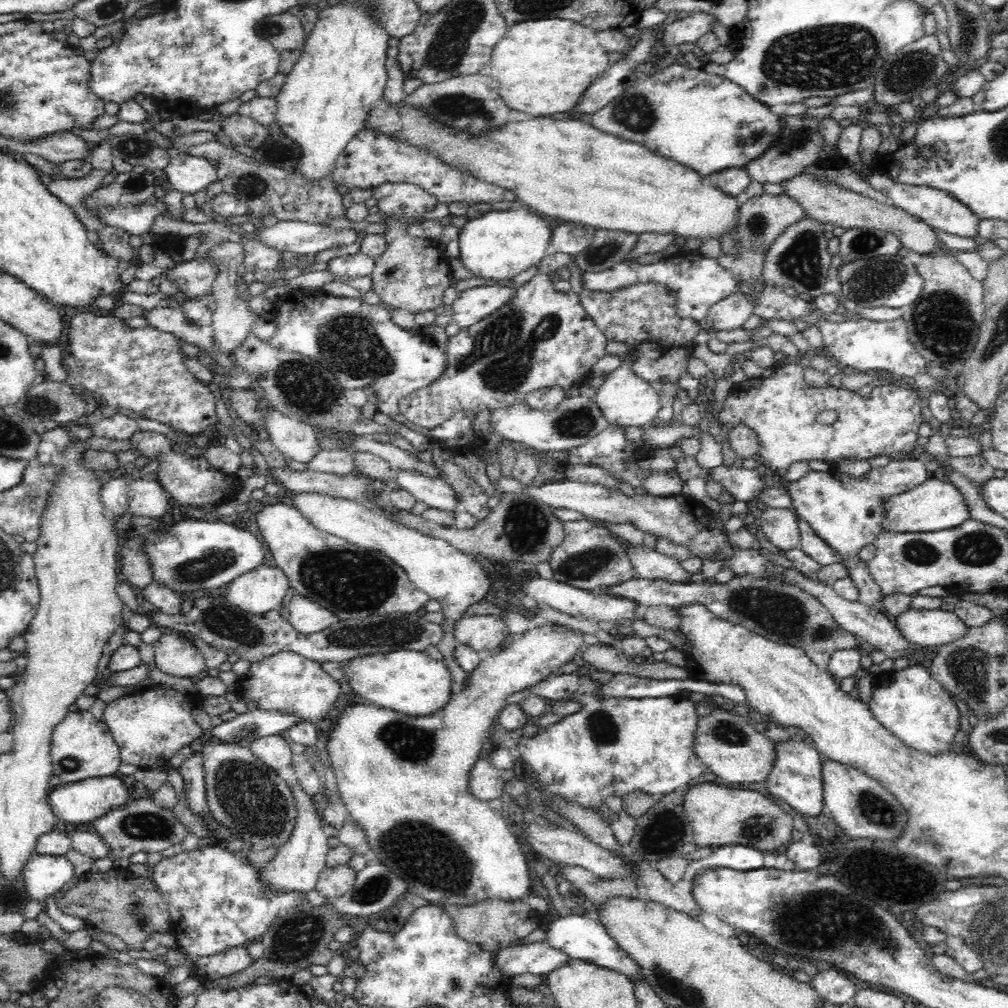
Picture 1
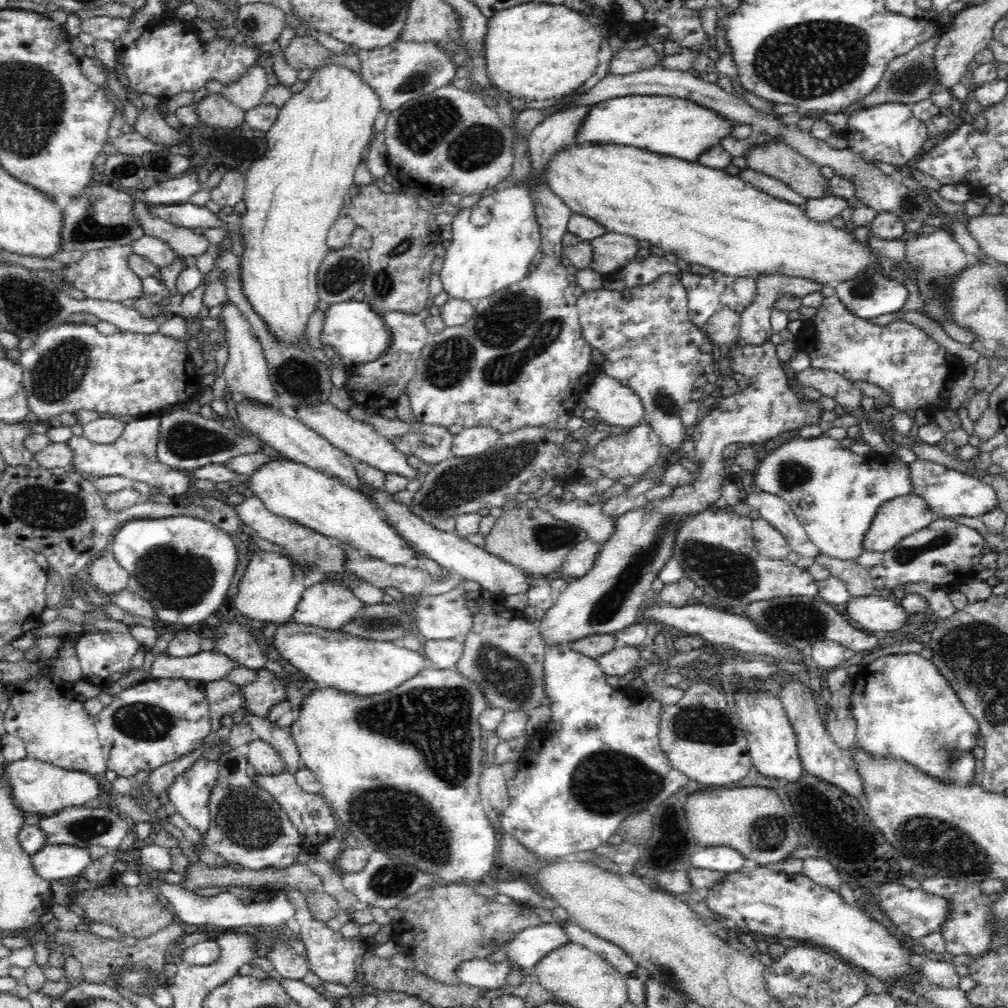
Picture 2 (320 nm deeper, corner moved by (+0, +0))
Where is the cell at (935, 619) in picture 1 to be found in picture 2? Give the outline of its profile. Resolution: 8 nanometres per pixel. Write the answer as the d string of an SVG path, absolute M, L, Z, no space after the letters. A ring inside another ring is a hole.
M878 596L854 598L846 604L846 614L867 632L892 632L905 625L904 607Z

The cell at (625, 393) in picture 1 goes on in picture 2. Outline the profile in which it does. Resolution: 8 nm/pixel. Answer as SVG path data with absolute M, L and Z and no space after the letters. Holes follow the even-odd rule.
M603 372L591 381L581 400L596 410L606 424L633 428L643 422L645 408L641 398L620 379Z

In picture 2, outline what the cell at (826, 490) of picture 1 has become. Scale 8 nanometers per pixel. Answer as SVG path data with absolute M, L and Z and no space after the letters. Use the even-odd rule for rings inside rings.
M826 434L813 439L794 437L793 441L786 441L785 445L770 448L765 457L754 470L756 489L786 500L819 552L838 560L857 560L864 551L865 535L873 525L878 507L894 498L911 494L910 490L913 489L911 468L901 458L872 452L863 456L856 455L850 449L844 449L839 440Z

